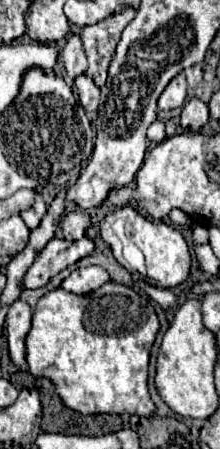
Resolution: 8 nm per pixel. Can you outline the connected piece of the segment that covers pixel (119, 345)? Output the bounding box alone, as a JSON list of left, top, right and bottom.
[27,282,159,416]

